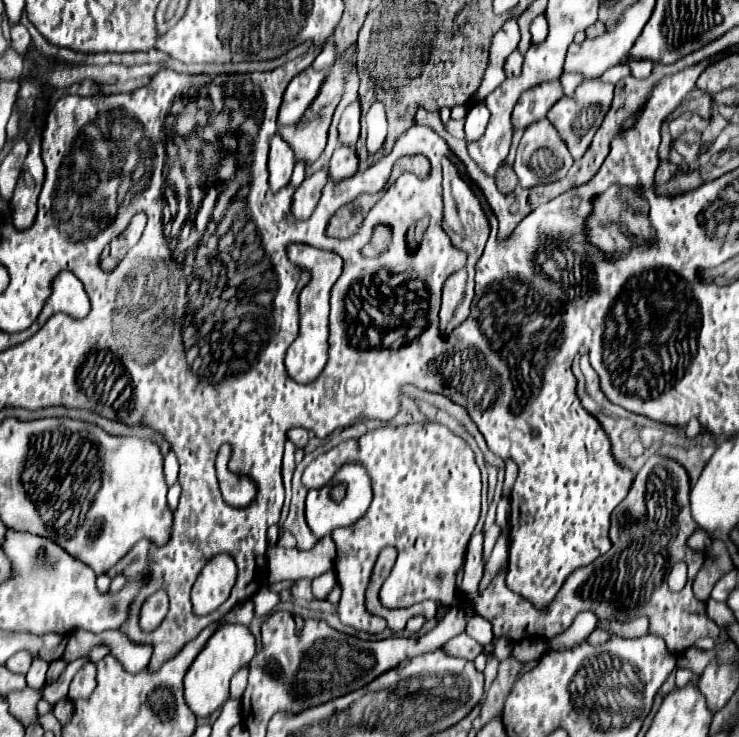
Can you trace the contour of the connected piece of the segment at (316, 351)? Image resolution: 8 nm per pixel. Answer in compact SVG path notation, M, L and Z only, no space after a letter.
M290 244L288 258L310 272L310 280L300 294L300 332L298 338L290 344L286 352L286 370L288 374L302 384L312 382L324 368L328 360L328 290L332 288L334 280L340 276L342 258L330 250L320 250L310 244Z

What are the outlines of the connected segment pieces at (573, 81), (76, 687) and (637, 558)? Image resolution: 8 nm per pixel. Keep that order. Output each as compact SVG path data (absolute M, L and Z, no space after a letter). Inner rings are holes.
M574 74L570 78L560 78L560 84L562 84L562 90L566 96L572 96L580 82L582 82L582 76L574 76Z
M86 666L82 668L76 678L72 680L70 684L70 692L68 692L68 698L70 700L78 700L78 698L88 698L96 686L96 670L94 666Z
M658 454L650 456L642 470L636 474L628 496L612 512L612 548L592 564L574 570L566 578L554 604L550 604L550 608L544 612L536 610L520 594L506 588L507 568L498 574L496 580L492 580L492 584L482 594L478 594L478 582L482 578L486 562L483 557L482 532L474 534L468 544L460 592L470 598L474 596L476 612L494 626L496 638L508 638L512 642L526 638L548 640L564 632L574 622L576 614L584 610L594 612L602 622L630 620L644 614L650 620L650 634L660 636L666 642L668 650L680 656L690 646L694 646L696 640L706 636L716 638L720 632L718 624L708 618L706 604L700 602L692 592L692 582L704 564L704 554L684 548L684 538L688 538L688 532L696 528L696 522L690 516L688 492L688 474L678 462ZM678 560L684 560L688 564L688 584L680 592L670 592L666 576L670 566Z

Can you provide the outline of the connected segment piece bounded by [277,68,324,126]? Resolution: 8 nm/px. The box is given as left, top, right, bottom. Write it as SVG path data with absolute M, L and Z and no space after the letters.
M306 68L304 72L292 78L279 109L278 126L294 125L296 120L300 120L300 116L308 108L308 102L312 102L316 92L320 90L322 80L324 72L314 72L312 68Z

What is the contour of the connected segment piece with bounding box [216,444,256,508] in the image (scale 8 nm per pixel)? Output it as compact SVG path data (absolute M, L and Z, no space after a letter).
M224 444L218 452L218 458L216 458L216 472L218 472L220 490L222 490L226 504L246 508L252 502L252 498L256 498L256 482L250 476L236 474L228 468L230 454L232 454L232 446Z

